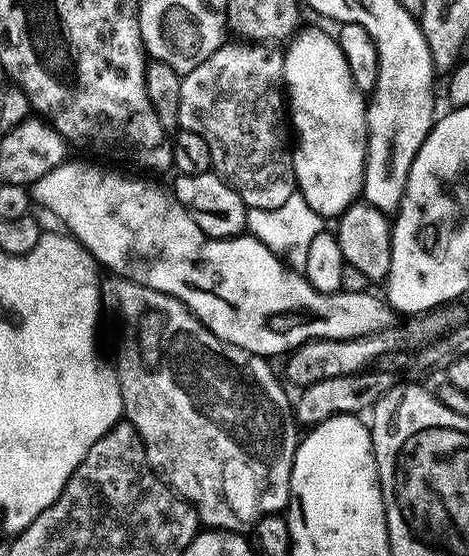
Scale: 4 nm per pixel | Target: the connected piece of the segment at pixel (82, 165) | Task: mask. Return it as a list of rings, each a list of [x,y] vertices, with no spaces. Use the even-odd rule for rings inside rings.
[[[65,159],[64,163],[54,166],[54,170],[50,170],[50,174],[38,178],[36,183],[31,185],[30,195],[33,201],[37,205],[41,204],[42,207],[49,208],[65,224],[63,227],[92,255],[93,260],[101,269],[109,268],[107,271],[113,275],[122,276],[125,280],[132,280],[135,284],[141,284],[150,290],[158,290],[162,294],[170,294],[174,298],[178,298],[178,302],[187,306],[200,319],[202,326],[206,326],[215,336],[222,338],[222,342],[230,342],[230,346],[238,346],[250,354],[273,358],[272,356],[282,355],[281,357],[283,357],[285,354],[291,354],[310,340],[350,340],[354,336],[368,336],[371,332],[393,327],[392,307],[389,306],[387,299],[380,297],[379,300],[373,293],[374,291],[348,293],[314,290],[303,274],[295,268],[288,267],[283,260],[279,260],[265,244],[258,242],[258,238],[241,234],[225,240],[215,240],[207,236],[198,226],[198,222],[194,222],[194,218],[190,218],[188,211],[180,205],[178,198],[173,196],[165,185],[163,188],[162,185],[155,184],[152,180],[139,180],[136,176],[123,176],[122,173],[115,172],[112,168],[103,168],[100,164],[87,164],[84,160],[72,159]]]

